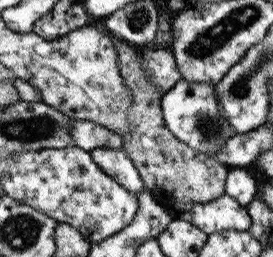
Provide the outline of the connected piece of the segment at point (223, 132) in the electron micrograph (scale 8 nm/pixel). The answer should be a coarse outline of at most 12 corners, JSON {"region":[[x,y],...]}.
{"region":[[178,81],[162,97],[170,132],[213,155],[237,135],[214,84]]}

